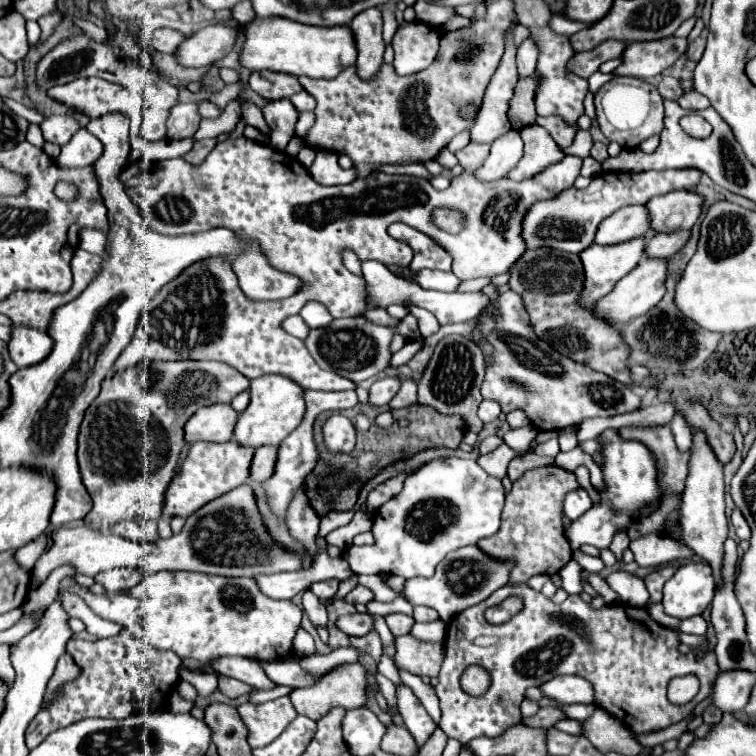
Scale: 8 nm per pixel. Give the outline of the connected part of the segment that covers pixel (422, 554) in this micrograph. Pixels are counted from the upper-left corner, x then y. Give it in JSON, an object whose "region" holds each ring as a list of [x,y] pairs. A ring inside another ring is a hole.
{"region":[[[456,457],[450,459],[436,459],[420,467],[416,473],[408,475],[404,481],[404,491],[394,499],[412,499],[412,503],[432,503],[428,513],[420,513],[412,523],[412,533],[406,529],[406,521],[386,517],[386,523],[400,523],[400,543],[392,537],[384,541],[376,541],[374,545],[350,545],[342,551],[342,557],[350,563],[356,575],[400,575],[404,579],[422,575],[432,577],[436,565],[454,549],[464,545],[476,545],[478,539],[490,537],[500,527],[500,513],[504,507],[504,485],[500,479],[488,475],[476,461],[462,461]],[[440,509],[440,513],[436,511]],[[436,511],[436,513],[434,513]],[[428,517],[430,521],[430,541],[426,543],[424,533],[418,535],[418,527]]]}

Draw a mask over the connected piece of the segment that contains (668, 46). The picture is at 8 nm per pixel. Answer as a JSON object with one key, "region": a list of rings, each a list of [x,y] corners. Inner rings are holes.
{"region":[[[664,37],[656,41],[634,41],[628,43],[622,65],[616,69],[616,75],[632,77],[654,77],[664,69],[672,67],[688,51],[688,39],[684,37]]]}

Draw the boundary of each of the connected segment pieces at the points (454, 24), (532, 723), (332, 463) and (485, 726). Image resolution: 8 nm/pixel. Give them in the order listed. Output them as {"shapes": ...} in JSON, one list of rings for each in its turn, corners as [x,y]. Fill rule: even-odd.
{"shapes":[[[[452,17],[450,21],[446,21],[442,27],[440,27],[440,33],[444,35],[444,33],[450,33],[452,29],[456,31],[456,29],[464,29],[464,27],[468,27],[472,21],[470,19],[466,19],[466,17]]],[[[542,707],[536,715],[532,715],[530,719],[522,719],[524,725],[528,727],[538,727],[538,729],[548,729],[552,727],[556,721],[564,719],[564,713],[560,709],[554,709],[554,707]]],[[[410,405],[404,409],[392,411],[396,417],[392,429],[382,429],[382,427],[372,425],[370,431],[358,433],[358,443],[356,443],[354,451],[350,451],[348,455],[334,455],[324,445],[322,425],[323,421],[336,413],[340,413],[340,411],[323,412],[317,417],[320,419],[316,419],[314,423],[314,440],[318,445],[318,451],[320,451],[320,461],[318,461],[316,469],[304,481],[304,491],[310,499],[310,505],[314,507],[314,511],[320,517],[332,509],[336,509],[336,511],[352,509],[362,485],[368,479],[372,479],[374,475],[378,475],[384,467],[392,465],[396,461],[402,461],[402,459],[410,459],[424,449],[432,449],[432,447],[456,449],[462,443],[462,437],[468,429],[466,421],[460,419],[460,415],[442,415],[436,409],[426,407],[426,405]],[[404,417],[410,419],[410,427],[402,429],[402,427],[398,427],[398,419],[404,419]]],[[[528,583],[506,585],[494,591],[484,603],[474,605],[468,611],[462,611],[460,615],[456,615],[446,629],[444,647],[446,647],[446,657],[438,675],[438,685],[434,687],[440,699],[440,709],[442,709],[440,729],[448,737],[458,739],[462,745],[466,745],[468,741],[476,737],[502,735],[508,727],[512,727],[512,716],[516,716],[516,724],[520,722],[522,719],[520,703],[524,699],[526,689],[534,685],[540,687],[556,675],[580,675],[588,679],[596,689],[598,707],[606,709],[610,715],[614,715],[620,721],[634,721],[634,723],[626,723],[628,727],[632,727],[634,733],[652,733],[686,719],[694,711],[694,707],[710,695],[710,687],[720,673],[716,667],[714,653],[708,653],[708,657],[702,655],[702,659],[696,657],[694,653],[680,653],[678,635],[658,625],[646,611],[646,607],[640,609],[640,607],[626,607],[618,603],[616,607],[602,607],[600,611],[594,611],[588,603],[580,599],[580,595],[570,595],[560,605],[554,605],[543,594],[528,587]],[[510,595],[524,597],[524,609],[502,625],[490,625],[484,619],[484,611],[492,605],[502,603]],[[470,665],[480,665],[490,673],[490,687],[488,687],[488,693],[484,693],[482,697],[468,697],[468,693],[464,693],[464,689],[460,687],[460,675]],[[684,675],[696,675],[700,679],[700,691],[690,703],[672,705],[666,697],[666,687],[670,679],[684,677]]]]}

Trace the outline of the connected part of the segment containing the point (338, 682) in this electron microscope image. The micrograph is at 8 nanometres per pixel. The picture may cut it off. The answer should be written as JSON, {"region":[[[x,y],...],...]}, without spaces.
{"region":[[[344,663],[332,669],[328,675],[318,679],[312,687],[294,689],[290,695],[292,705],[300,715],[304,715],[314,721],[324,717],[335,707],[344,707],[346,710],[362,707],[366,703],[366,671],[360,663]]]}

